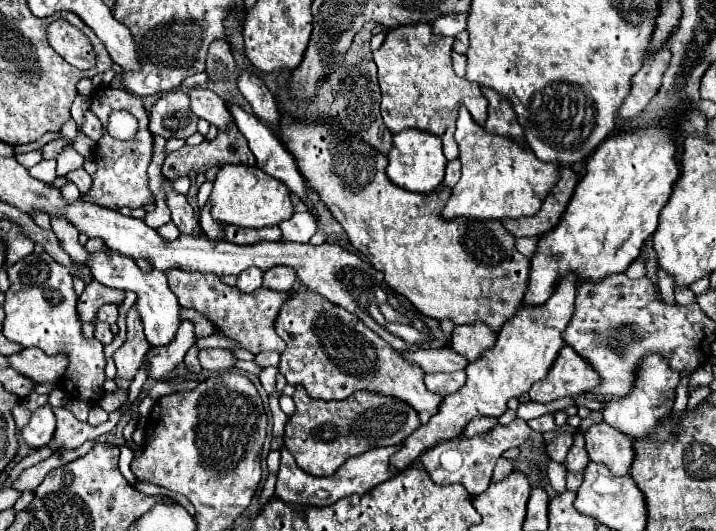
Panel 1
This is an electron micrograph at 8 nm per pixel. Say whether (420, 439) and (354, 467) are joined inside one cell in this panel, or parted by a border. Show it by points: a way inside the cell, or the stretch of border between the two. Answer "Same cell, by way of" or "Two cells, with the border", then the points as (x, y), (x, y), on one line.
Two cells, with the border (402, 444), (401, 449), (397, 450), (391, 458), (392, 465), (402, 471)

